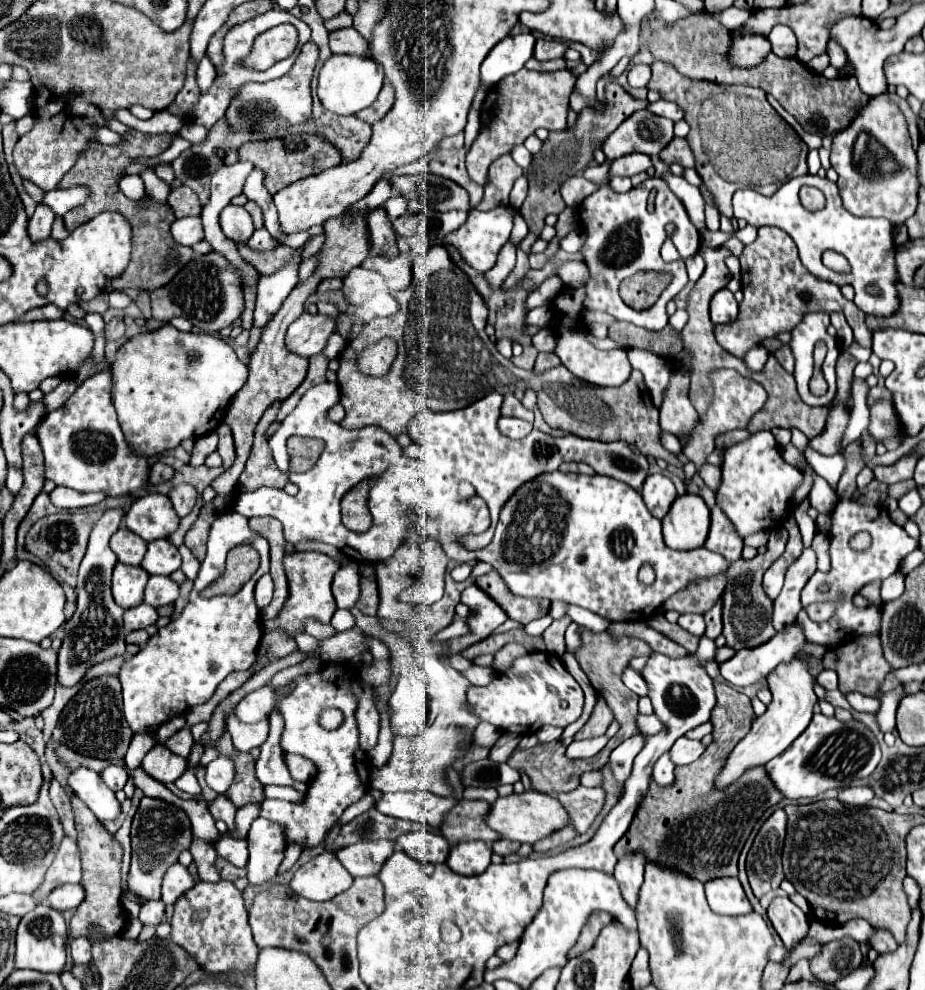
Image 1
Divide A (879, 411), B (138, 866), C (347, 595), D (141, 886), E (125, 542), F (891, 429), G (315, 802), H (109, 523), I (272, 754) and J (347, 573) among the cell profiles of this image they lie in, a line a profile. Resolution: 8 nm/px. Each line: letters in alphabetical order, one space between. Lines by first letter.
A F
B D
C J
E
G
H
I

